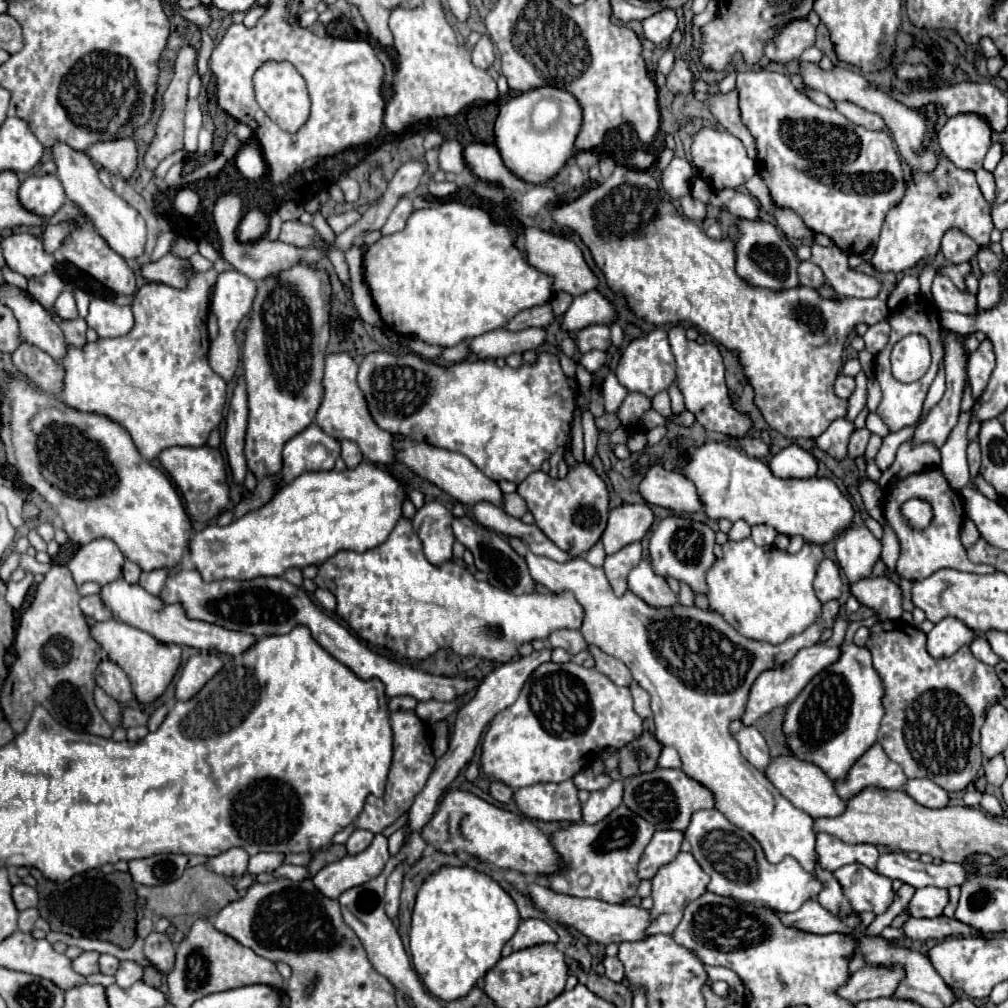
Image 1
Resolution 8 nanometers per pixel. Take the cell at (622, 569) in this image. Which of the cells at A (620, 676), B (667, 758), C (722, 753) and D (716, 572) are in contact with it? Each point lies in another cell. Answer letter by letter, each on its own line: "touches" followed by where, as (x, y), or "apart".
A: apart
B: apart
C: touches (610, 585)
D: apart

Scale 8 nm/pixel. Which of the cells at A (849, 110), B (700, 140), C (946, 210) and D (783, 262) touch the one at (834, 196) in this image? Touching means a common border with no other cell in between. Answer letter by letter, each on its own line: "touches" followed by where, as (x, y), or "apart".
A: touches (858, 123)
B: touches (755, 166)
C: touches (887, 214)
D: apart

